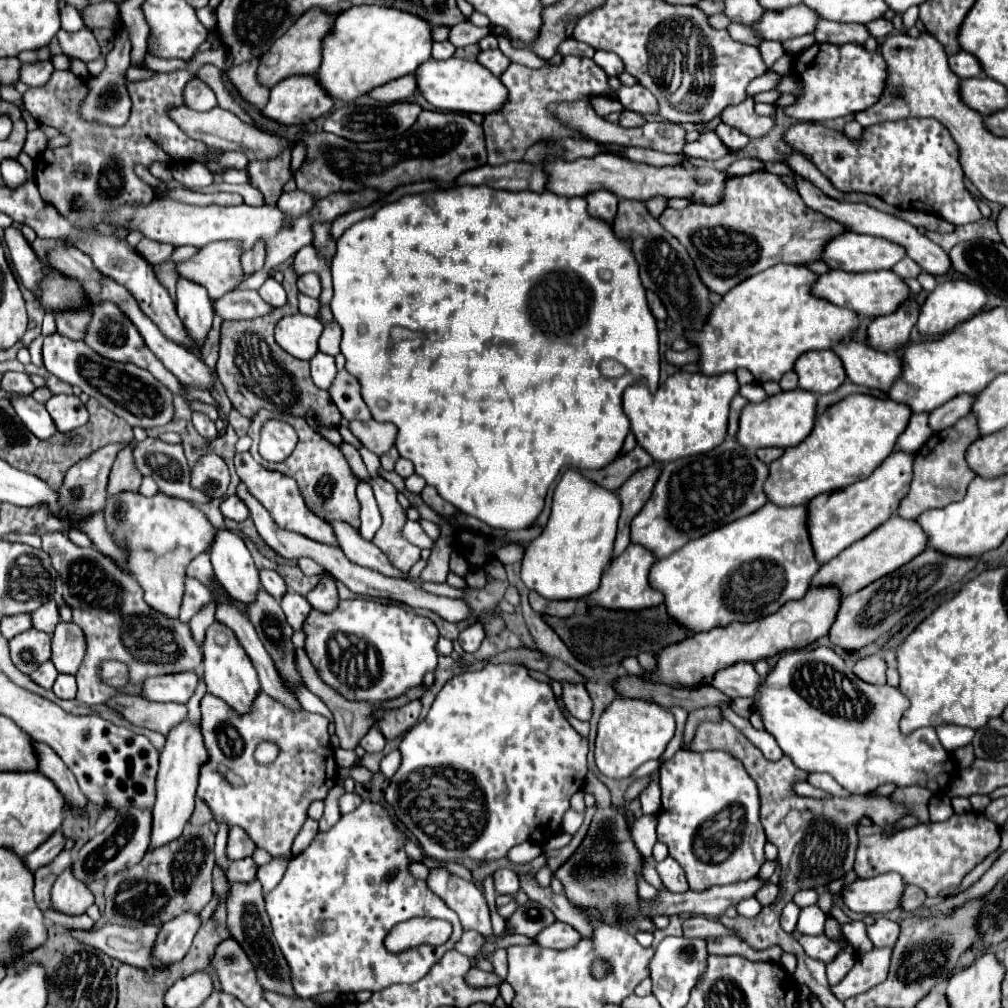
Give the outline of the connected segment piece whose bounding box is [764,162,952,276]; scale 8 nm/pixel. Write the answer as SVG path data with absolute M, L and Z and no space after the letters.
M766 162L766 164L764 164L764 170L766 170L766 172L772 172L772 174L786 174L786 176L790 176L790 178L796 182L798 194L802 196L802 200L804 200L804 204L806 204L808 208L812 208L812 210L824 214L826 218L832 218L832 220L840 222L840 224L846 226L850 232L860 232L860 234L870 234L870 236L886 238L886 240L890 240L890 242L894 242L894 244L906 248L906 256L912 258L912 260L916 260L922 270L926 270L926 272L930 272L930 274L934 274L934 276L936 276L936 274L946 274L946 272L950 270L952 264L950 264L948 254L946 254L938 244L934 244L934 242L928 240L924 234L920 234L912 224L904 222L904 220L900 220L900 218L896 218L896 216L892 216L892 214L878 212L878 210L874 210L874 208L870 208L870 206L866 206L866 204L836 202L836 200L828 198L826 194L822 194L810 180L804 180L802 176L794 174L784 162Z

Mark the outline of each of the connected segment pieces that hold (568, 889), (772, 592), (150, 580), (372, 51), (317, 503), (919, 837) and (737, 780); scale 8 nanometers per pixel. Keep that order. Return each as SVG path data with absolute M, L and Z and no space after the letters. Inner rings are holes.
M588 770L586 774L584 792L596 798L596 814L576 854L566 864L562 864L554 874L562 880L564 894L574 906L608 908L610 904L618 904L620 910L630 910L632 906L636 906L638 900L636 872L640 870L644 858L634 846L624 814L610 804L610 790L592 774L592 770Z
M768 502L752 518L740 518L732 526L712 530L676 554L658 560L650 582L664 594L668 614L690 632L706 632L730 622L754 622L790 600L800 600L810 588L820 564L810 544L806 520L806 506L782 508Z
M122 492L118 496L110 496L106 500L104 516L116 538L124 540L130 548L130 572L142 586L148 606L168 618L178 618L184 594L184 584L180 582L184 580L186 564L194 556L208 552L216 528L196 506L162 492L150 498L138 492Z
M352 6L338 16L334 30L324 38L322 54L324 60L318 70L318 82L332 98L352 102L370 92L372 88L382 86L384 82L406 74L414 74L420 62L428 60L432 54L432 26L422 18L416 18L414 14L392 10L388 6Z
M258 410L252 418L250 418L250 428L248 428L248 436L252 438L252 448L250 454L254 456L256 462L262 462L268 470L276 470L282 472L290 478L294 478L298 482L300 494L308 506L308 510L312 510L318 518L322 520L342 520L348 522L352 528L360 526L360 502L356 498L356 486L358 486L358 478L352 474L346 458L342 456L340 448L336 444L330 444L326 438L322 438L320 434L316 434L314 430L308 428L308 424L304 422L304 418L296 418L292 414L280 414L280 410ZM270 418L280 418L284 422L288 422L296 434L298 434L298 444L294 448L294 452L282 462L282 464L274 464L274 462L266 462L262 460L262 456L258 454L258 442L260 442L260 428L266 420Z
M978 812L970 814L954 814L946 822L926 822L918 824L912 828L898 830L892 836L882 836L882 834L872 834L872 836L862 836L860 846L856 850L856 862L854 862L854 872L860 878L872 878L878 874L886 872L898 872L904 880L904 884L914 884L920 890L926 892L926 896L938 896L946 894L948 890L956 890L962 878L976 866L980 864L986 856L996 852L1000 848L1000 828L990 822L986 816Z
M678 750L672 760L660 768L662 808L658 812L658 842L668 846L670 856L684 868L690 890L702 892L710 886L722 886L754 878L764 864L766 836L760 824L760 796L756 782L748 776L742 762L724 750L692 752Z

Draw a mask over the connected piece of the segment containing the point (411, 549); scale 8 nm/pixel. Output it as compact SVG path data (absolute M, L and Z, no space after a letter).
M370 476L366 482L372 486L376 502L380 506L380 514L382 514L382 528L374 536L374 544L390 558L390 562L398 570L408 572L420 560L420 548L410 544L402 536L402 528L406 524L406 514L396 500L398 490L382 478Z

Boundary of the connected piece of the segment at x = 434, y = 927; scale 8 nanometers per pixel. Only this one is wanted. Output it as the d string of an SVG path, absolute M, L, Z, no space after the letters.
M428 916L412 918L399 923L386 936L384 944L392 953L402 952L420 944L444 944L452 934L452 926L446 920L434 920Z

